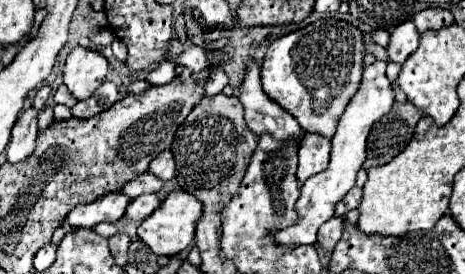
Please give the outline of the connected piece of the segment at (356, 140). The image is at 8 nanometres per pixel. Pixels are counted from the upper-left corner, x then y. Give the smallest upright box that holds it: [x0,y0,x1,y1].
[275,60,395,246]

